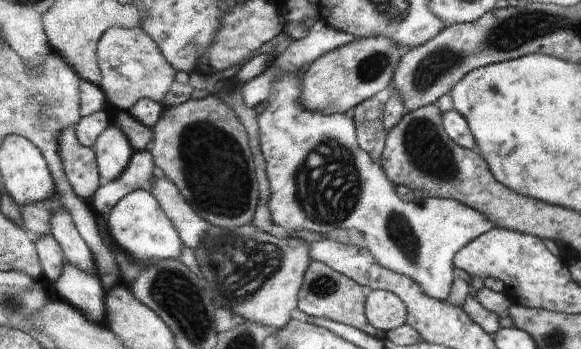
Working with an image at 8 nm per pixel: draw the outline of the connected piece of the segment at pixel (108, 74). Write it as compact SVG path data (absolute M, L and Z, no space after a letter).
M140 26L130 29L111 27L111 32L103 36L103 44L99 45L98 64L103 64L102 88L106 100L121 111L128 111L138 100L150 98L162 102L163 96L169 92L175 70L161 52L155 40Z

